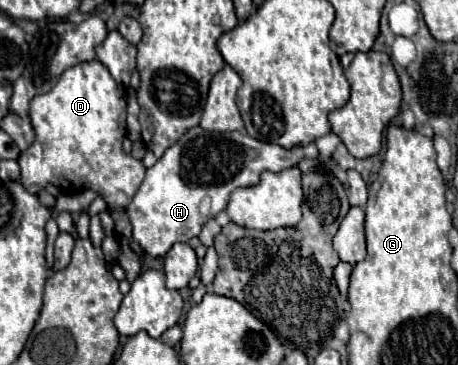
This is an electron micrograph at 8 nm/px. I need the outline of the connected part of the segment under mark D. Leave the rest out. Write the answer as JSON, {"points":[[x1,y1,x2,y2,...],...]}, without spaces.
{"points":[[95,59,95,61,79,63,67,69,49,93,37,95,31,101,29,117,33,121,35,141,29,149,21,151,17,159,21,167,21,185,29,193,37,195,47,185,57,185,69,193,75,193,87,187,101,193,109,209,115,209,115,211,127,209,127,205,131,203,131,197,135,195,135,191,139,189,145,177,146,169,141,160,133,159,121,149,125,139,125,91,117,85,117,81,111,77,111,73,103,63]]}

